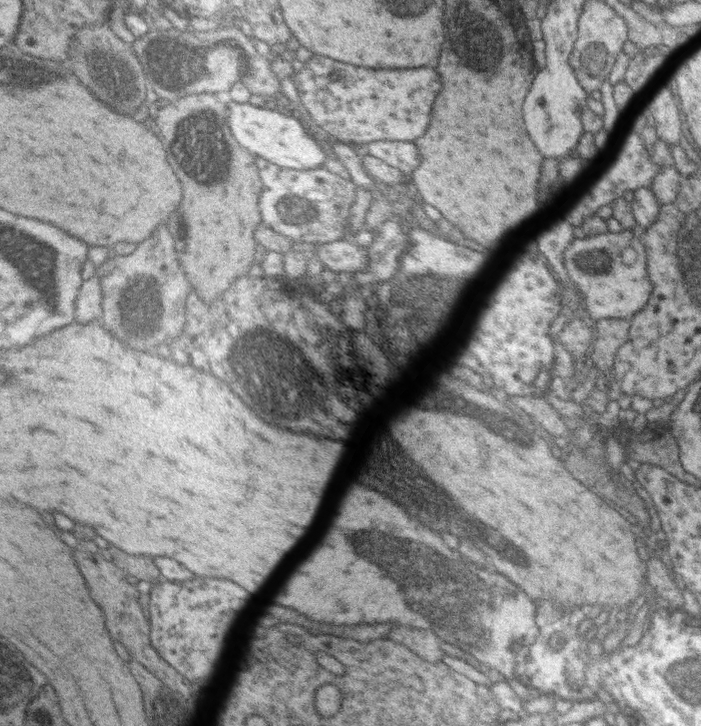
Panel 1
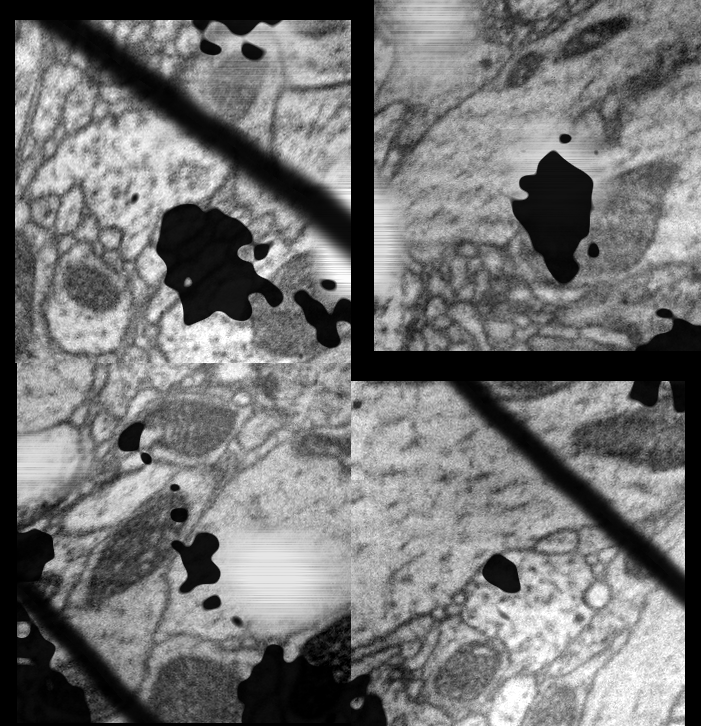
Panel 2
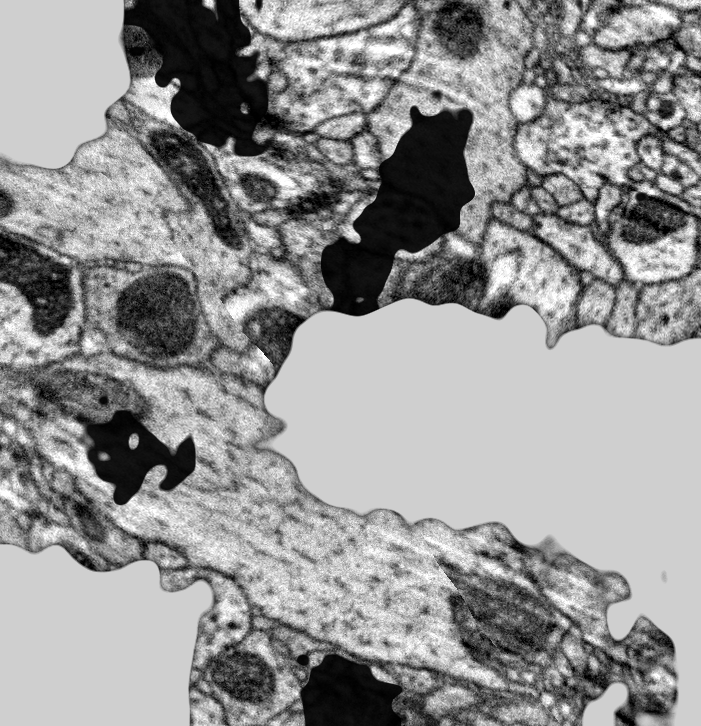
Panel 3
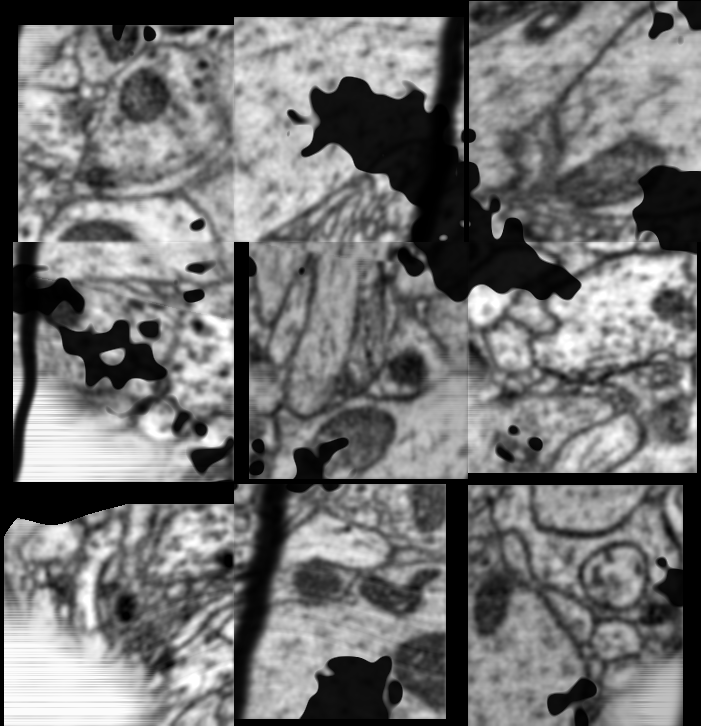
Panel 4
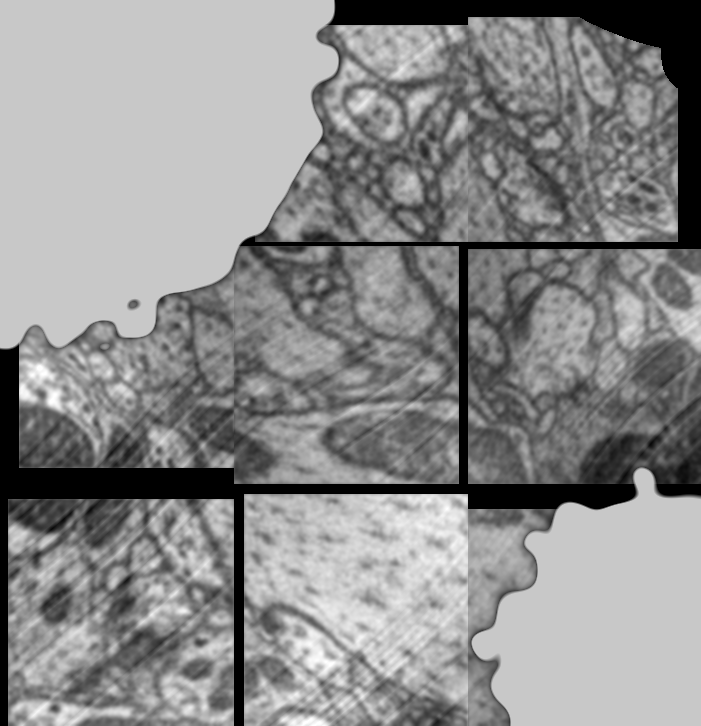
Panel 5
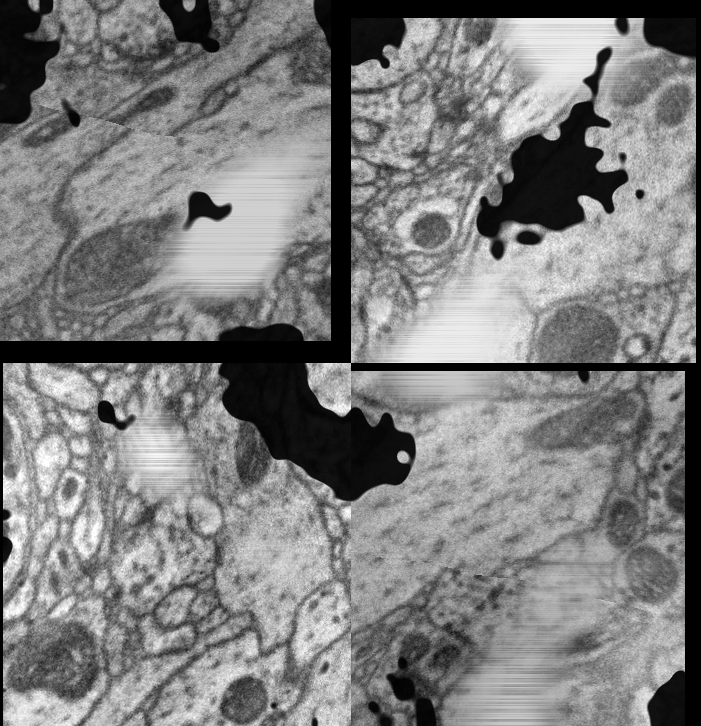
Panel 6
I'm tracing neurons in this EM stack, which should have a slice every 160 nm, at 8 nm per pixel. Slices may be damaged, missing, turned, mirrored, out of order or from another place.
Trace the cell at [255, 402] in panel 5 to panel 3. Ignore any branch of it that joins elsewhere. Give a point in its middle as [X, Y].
[283, 325]

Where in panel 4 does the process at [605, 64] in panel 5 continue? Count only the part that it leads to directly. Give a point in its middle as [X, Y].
[100, 544]

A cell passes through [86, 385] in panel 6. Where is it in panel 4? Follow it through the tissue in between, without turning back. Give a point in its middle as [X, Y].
[54, 541]

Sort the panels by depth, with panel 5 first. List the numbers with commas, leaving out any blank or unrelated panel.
5, 4, 6, 3, 2, 1

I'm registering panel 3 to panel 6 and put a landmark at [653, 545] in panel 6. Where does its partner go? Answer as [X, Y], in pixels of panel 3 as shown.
[55, 538]

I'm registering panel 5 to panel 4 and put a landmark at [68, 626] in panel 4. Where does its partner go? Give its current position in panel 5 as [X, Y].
[619, 122]

